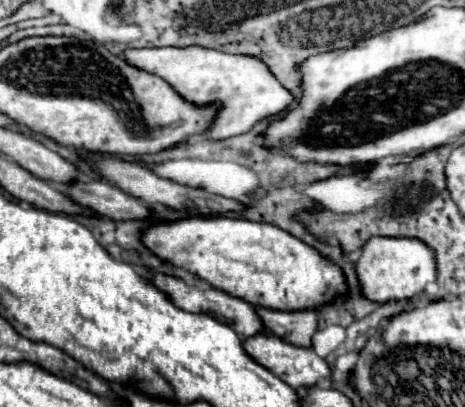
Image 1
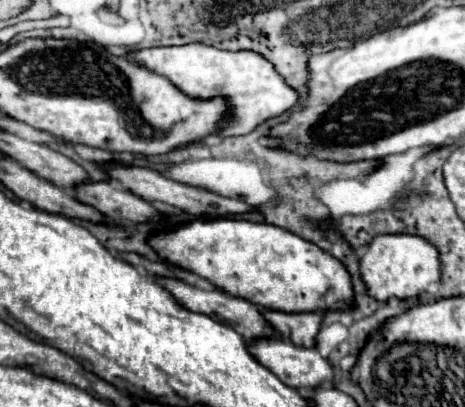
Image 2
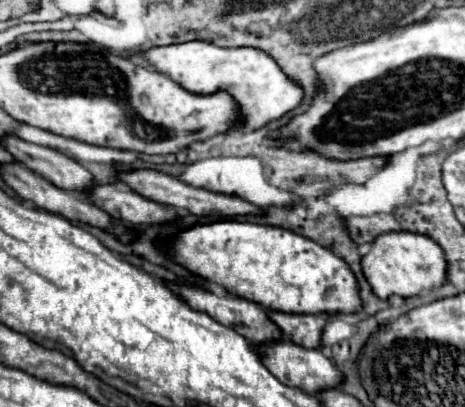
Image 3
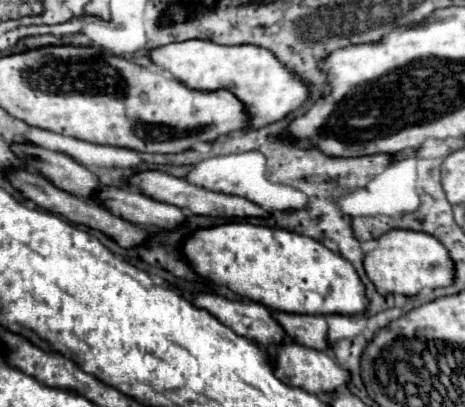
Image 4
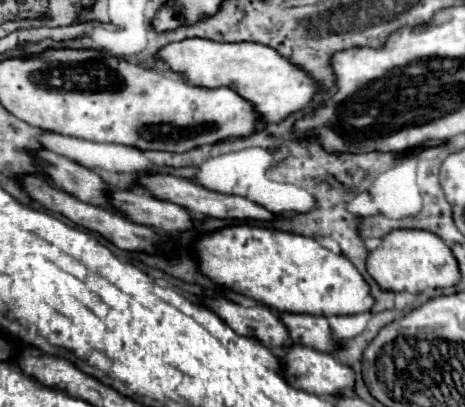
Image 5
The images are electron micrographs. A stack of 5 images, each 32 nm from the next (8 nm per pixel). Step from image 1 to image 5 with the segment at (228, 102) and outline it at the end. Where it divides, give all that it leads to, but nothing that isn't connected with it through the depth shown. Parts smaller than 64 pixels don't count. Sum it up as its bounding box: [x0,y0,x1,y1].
[156,38,316,124]

